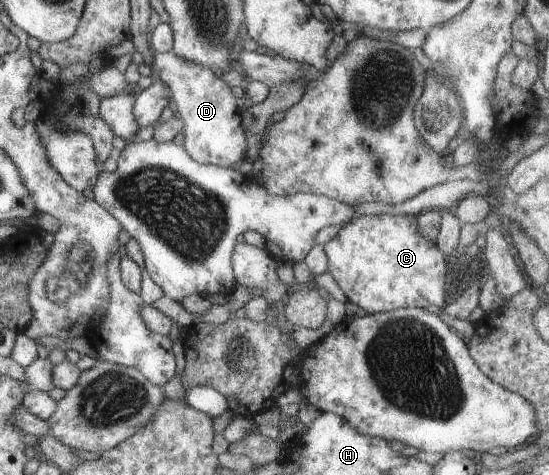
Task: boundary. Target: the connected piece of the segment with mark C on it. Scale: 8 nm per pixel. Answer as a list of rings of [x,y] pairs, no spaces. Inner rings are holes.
[[[375,214],[370,216],[357,216],[350,219],[337,233],[337,235],[331,241],[324,245],[325,253],[328,257],[328,272],[336,279],[339,287],[344,291],[344,294],[348,297],[348,300],[359,307],[362,307],[368,314],[376,314],[379,312],[390,312],[398,310],[399,308],[425,308],[429,305],[435,305],[435,307],[445,307],[450,302],[452,292],[448,290],[448,283],[455,271],[453,271],[449,262],[443,252],[437,247],[436,241],[424,238],[419,231],[418,217],[416,215],[407,214]]]

